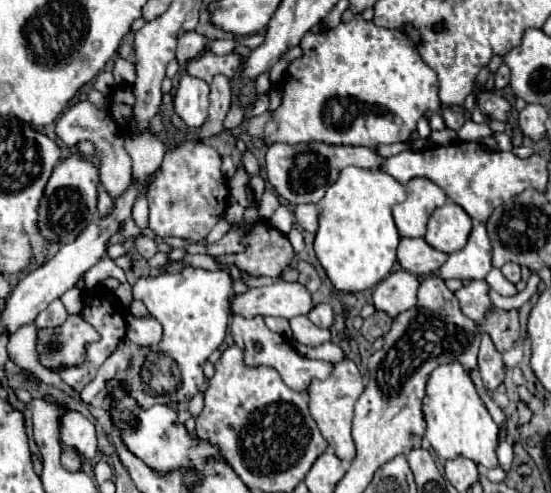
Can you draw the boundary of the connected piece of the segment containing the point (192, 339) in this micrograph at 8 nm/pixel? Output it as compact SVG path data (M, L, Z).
M188 267L178 275L146 277L134 285L134 299L140 299L146 305L148 313L154 319L158 319L164 329L162 341L160 341L160 351L172 355L182 371L180 389L170 399L144 395L140 377L126 377L124 379L126 391L138 403L140 409L148 409L154 401L166 401L166 403L178 405L180 401L192 399L196 393L200 393L202 385L206 383L206 377L202 373L204 363L210 357L210 353L222 345L222 341L226 337L228 319L230 319L228 303L230 303L232 295L234 295L232 275L228 269L214 273L214 271Z

